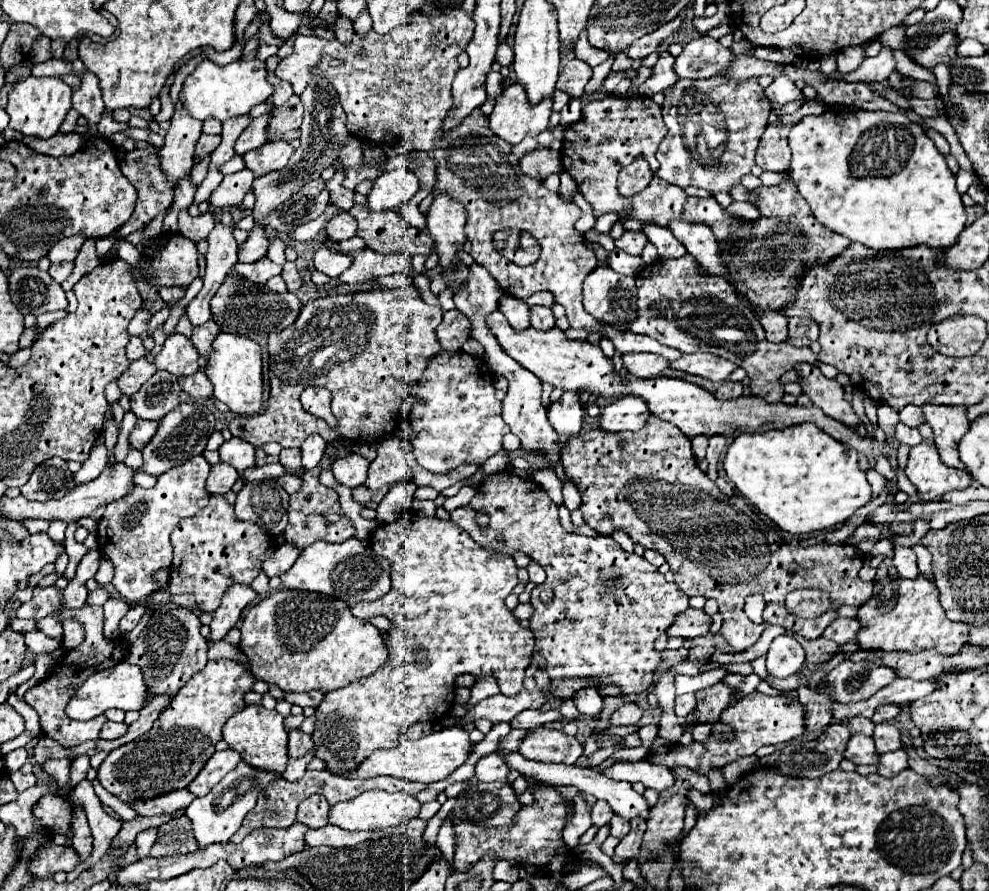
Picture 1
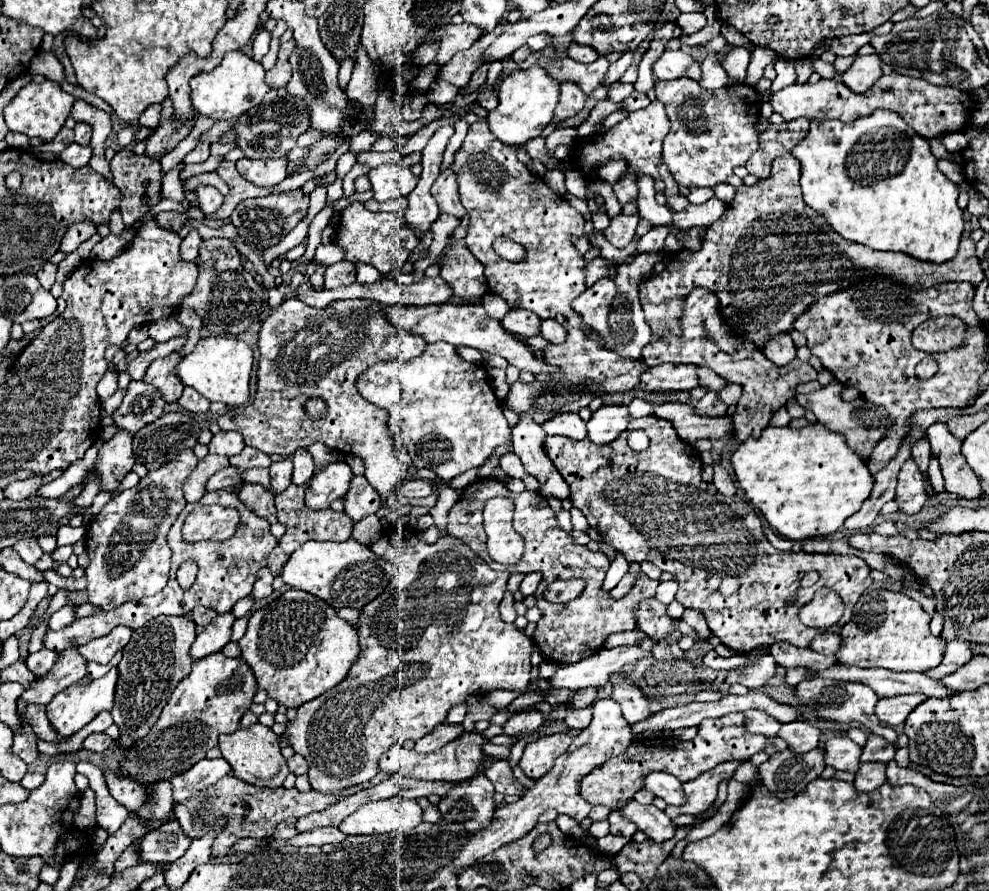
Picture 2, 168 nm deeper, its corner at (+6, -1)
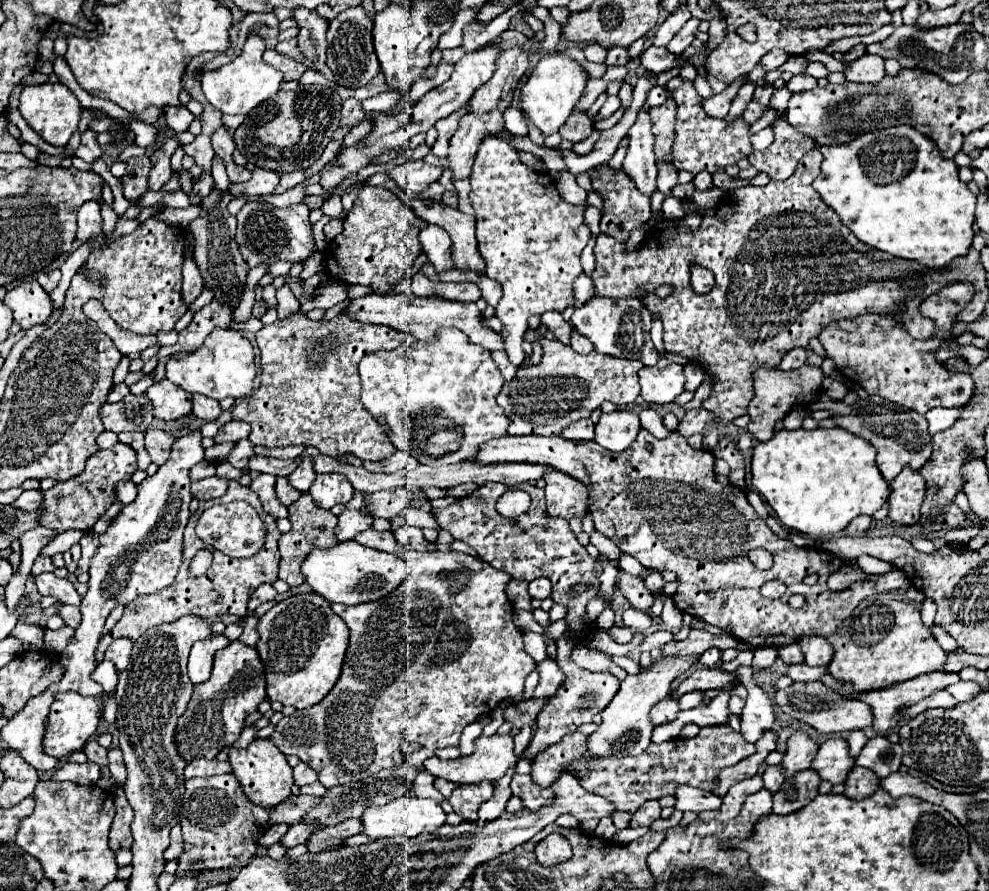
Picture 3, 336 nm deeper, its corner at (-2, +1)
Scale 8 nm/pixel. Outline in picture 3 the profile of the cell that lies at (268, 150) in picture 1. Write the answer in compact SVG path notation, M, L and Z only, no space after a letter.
M254 168L252 178L244 184L232 184L230 194L238 196L242 192L246 194L270 194L280 182L280 172L268 172L266 168Z

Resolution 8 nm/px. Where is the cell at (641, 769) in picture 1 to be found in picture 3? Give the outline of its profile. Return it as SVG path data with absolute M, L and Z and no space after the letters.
M680 784L674 792L676 798L676 810L692 810L692 812L702 812L702 810L718 810L722 804L722 798L712 794L712 792L704 792L692 786L684 786Z

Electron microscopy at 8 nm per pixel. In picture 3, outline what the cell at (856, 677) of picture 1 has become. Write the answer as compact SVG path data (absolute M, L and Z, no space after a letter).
M794 682L792 686L776 692L776 706L780 706L786 714L796 720L802 720L814 726L818 732L848 732L848 730L862 730L872 726L872 710L868 704L860 700L848 700L836 694L832 688L824 686L822 682Z

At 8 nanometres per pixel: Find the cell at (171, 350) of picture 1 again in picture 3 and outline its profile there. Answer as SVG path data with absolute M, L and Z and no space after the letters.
M166 378L154 382L154 386L146 390L146 396L154 404L154 416L162 420L176 420L192 410L192 394Z

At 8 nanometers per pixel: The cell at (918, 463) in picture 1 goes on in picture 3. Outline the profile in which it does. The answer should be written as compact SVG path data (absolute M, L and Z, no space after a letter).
M904 468L904 472L890 482L890 488L888 516L898 524L916 524L926 496L926 480L920 476L920 470L912 472L912 468Z

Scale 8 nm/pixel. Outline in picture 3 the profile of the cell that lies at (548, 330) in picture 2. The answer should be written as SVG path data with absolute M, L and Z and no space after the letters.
M572 330L572 334L570 334L570 346L572 346L576 352L580 352L580 354L588 354L588 352L594 350L592 342L590 342L588 338L580 336L580 332L576 332L576 330Z

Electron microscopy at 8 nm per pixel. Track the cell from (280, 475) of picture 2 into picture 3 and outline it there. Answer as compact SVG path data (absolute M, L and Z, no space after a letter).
M278 476L278 478L276 478L276 494L278 494L278 498L280 498L280 502L282 502L284 506L290 506L290 504L296 502L298 496L300 496L300 492L296 492L296 488L292 488L292 486L288 484L288 476Z

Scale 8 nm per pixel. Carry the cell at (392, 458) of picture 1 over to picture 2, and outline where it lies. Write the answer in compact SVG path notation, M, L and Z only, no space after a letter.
M354 476L348 494L344 496L344 514L348 514L352 522L358 522L364 516L376 514L380 508L382 508L382 500L376 494L376 490L368 486L368 480L364 476Z

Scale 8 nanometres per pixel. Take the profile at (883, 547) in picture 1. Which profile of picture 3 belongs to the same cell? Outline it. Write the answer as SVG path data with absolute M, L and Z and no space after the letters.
M934 624L931 631L945 652L949 653L959 647L958 643L942 627Z

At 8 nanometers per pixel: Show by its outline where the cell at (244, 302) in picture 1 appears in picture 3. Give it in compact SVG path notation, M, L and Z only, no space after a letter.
M212 190L202 200L202 216L196 218L190 224L190 230L194 234L196 246L194 246L194 260L200 268L200 274L204 278L204 286L214 292L214 300L220 300L220 304L228 304L232 310L238 306L244 288L246 288L246 274L248 264L244 264L244 258L240 256L240 248L234 240L236 234L236 218L228 214L226 204L232 200L228 192Z

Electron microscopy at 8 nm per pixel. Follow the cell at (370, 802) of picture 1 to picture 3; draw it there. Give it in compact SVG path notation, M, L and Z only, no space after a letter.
M408 794L408 796L400 796L392 802L388 802L384 806L368 806L360 820L364 824L362 834L366 834L368 838L388 838L388 836L414 838L424 832L430 832L430 834L436 832L446 822L446 814L436 800L424 800L424 798L416 798L416 796Z

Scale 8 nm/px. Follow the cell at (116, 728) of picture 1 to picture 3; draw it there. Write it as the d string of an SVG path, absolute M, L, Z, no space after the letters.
M88 740L88 744L84 746L84 752L86 752L88 760L94 762L94 764L98 764L102 770L108 768L108 758L106 758L108 750L104 746L100 746L96 740Z

